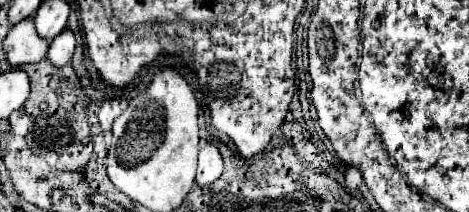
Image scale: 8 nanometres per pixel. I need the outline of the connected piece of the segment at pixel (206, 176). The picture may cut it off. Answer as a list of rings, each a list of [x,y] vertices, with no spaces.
[[[202,144],[200,148],[200,156],[198,156],[198,176],[196,182],[200,186],[208,186],[212,182],[216,182],[222,174],[222,156],[216,148],[216,144]]]

